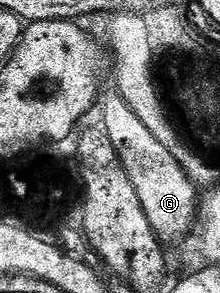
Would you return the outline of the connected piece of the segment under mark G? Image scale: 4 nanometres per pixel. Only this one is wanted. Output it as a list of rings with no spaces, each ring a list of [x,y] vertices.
[[[112,93],[103,103],[104,99],[100,104],[100,126],[111,137],[111,145],[115,145],[115,153],[119,153],[119,161],[123,169],[127,169],[127,177],[131,177],[131,185],[135,185],[135,193],[139,193],[139,201],[143,205],[143,213],[147,213],[147,221],[158,233],[188,232],[194,226],[197,216],[198,188],[184,175],[175,157],[151,135],[150,130],[143,125],[121,95]]]

